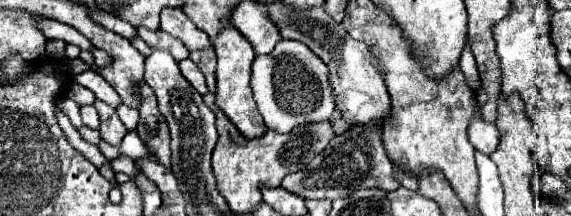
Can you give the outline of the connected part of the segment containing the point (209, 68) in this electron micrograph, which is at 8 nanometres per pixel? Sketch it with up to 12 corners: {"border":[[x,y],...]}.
{"border":[[195,50],[189,58],[205,74],[215,94],[215,50]]}

